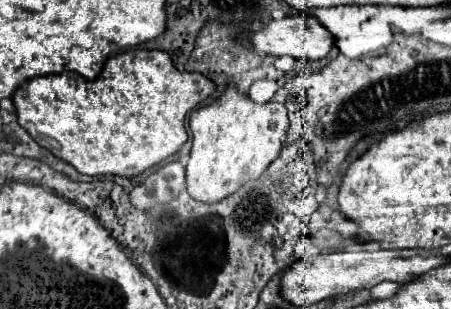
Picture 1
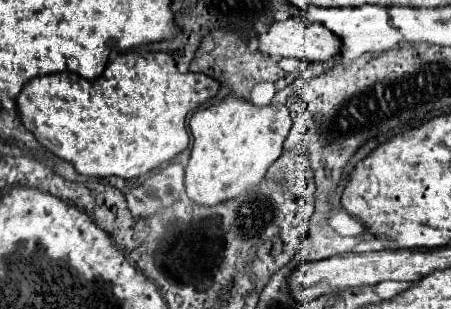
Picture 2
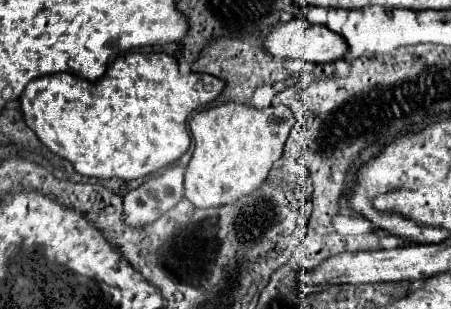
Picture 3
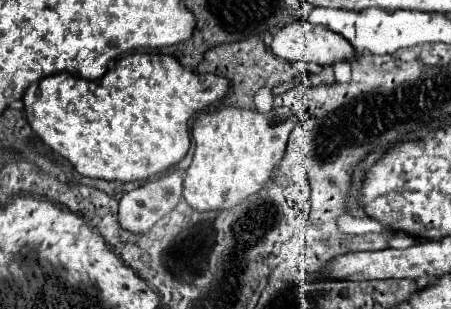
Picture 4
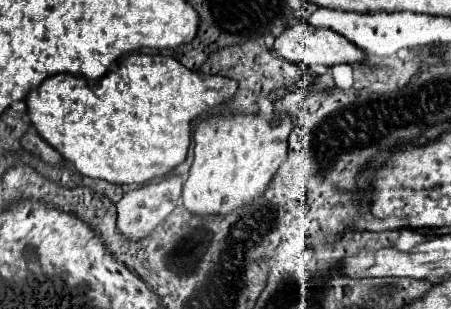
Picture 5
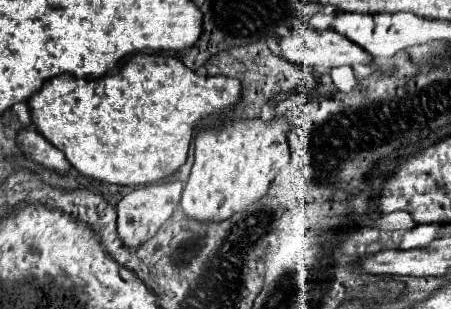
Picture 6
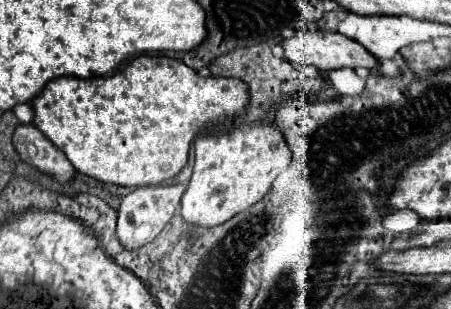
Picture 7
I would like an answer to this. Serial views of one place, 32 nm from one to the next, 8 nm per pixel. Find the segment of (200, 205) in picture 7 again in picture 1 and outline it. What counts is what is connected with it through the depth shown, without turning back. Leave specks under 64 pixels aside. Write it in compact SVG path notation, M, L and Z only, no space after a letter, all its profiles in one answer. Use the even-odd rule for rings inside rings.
M228 88L214 104L198 108L190 114L190 130L192 130L192 152L186 164L186 190L188 194L204 204L216 204L232 192L238 192L248 180L258 180L264 170L278 158L290 120L288 110L284 104L268 102L268 104L254 104L248 96L238 94L234 88Z

